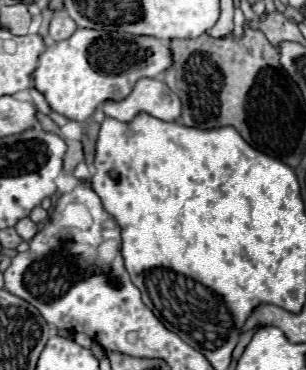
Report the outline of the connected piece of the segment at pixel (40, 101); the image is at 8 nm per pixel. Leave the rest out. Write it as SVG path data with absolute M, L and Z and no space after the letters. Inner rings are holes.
M33 87L33 89L29 89L29 93L31 93L31 99L33 99L33 103L37 105L37 109L39 111L43 111L45 115L49 115L53 121L61 121L61 115L59 113L55 113L47 103L45 103L45 99L39 95L39 91Z

